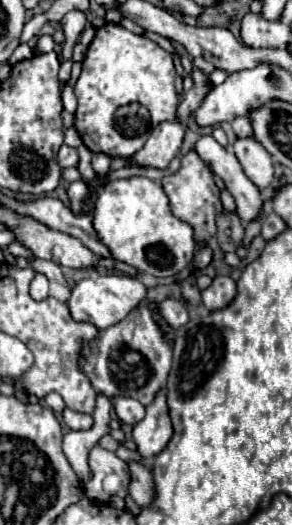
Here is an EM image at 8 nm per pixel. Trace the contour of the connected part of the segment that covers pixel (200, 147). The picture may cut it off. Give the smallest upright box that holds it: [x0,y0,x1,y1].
[195,135,263,223]

